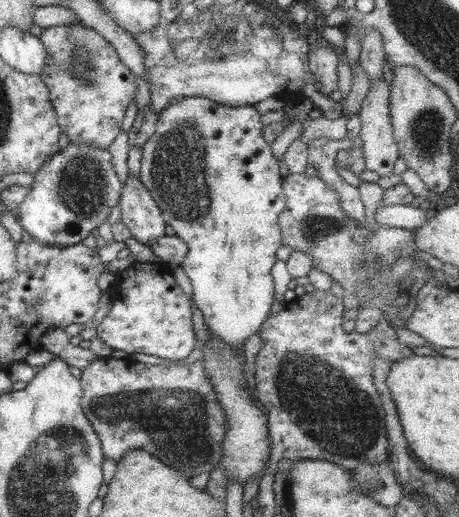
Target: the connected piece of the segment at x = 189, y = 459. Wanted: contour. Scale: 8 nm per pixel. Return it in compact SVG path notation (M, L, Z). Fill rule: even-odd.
M109 356L99 357L83 368L80 405L100 438L105 458L118 462L128 450L142 449L190 478L210 472L220 463L222 442L228 431L226 413L212 389L204 362L204 358L200 358L195 362L170 362L167 366L149 365L136 360L126 361L126 357Z

